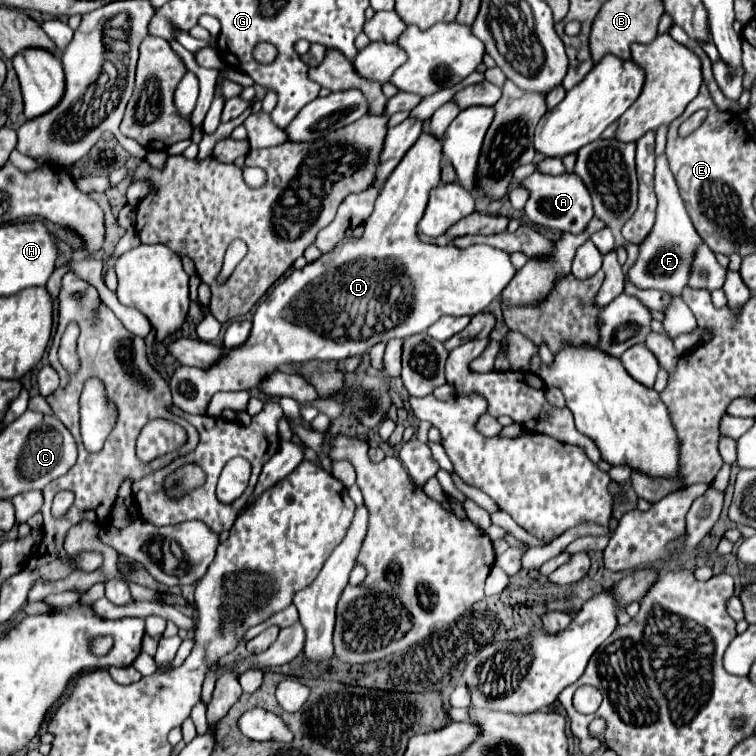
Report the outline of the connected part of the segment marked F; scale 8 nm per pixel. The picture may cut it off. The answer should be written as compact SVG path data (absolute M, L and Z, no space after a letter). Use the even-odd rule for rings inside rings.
M665 154L657 158L657 168L655 168L655 194L657 194L657 216L655 216L655 226L647 234L647 238L639 244L639 254L635 264L627 270L627 280L637 286L637 288L657 288L665 290L671 294L681 294L683 286L687 284L691 276L691 266L695 260L697 248L703 244L701 236L693 228L683 200L679 196L675 178L669 170Z

